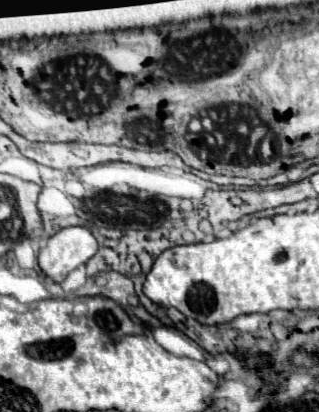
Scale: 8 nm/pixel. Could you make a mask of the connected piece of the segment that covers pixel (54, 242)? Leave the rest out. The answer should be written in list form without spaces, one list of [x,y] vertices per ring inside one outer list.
[[[64,227],[48,239],[48,245],[40,251],[38,261],[48,279],[62,283],[72,269],[88,263],[96,251],[98,243],[86,227]]]

